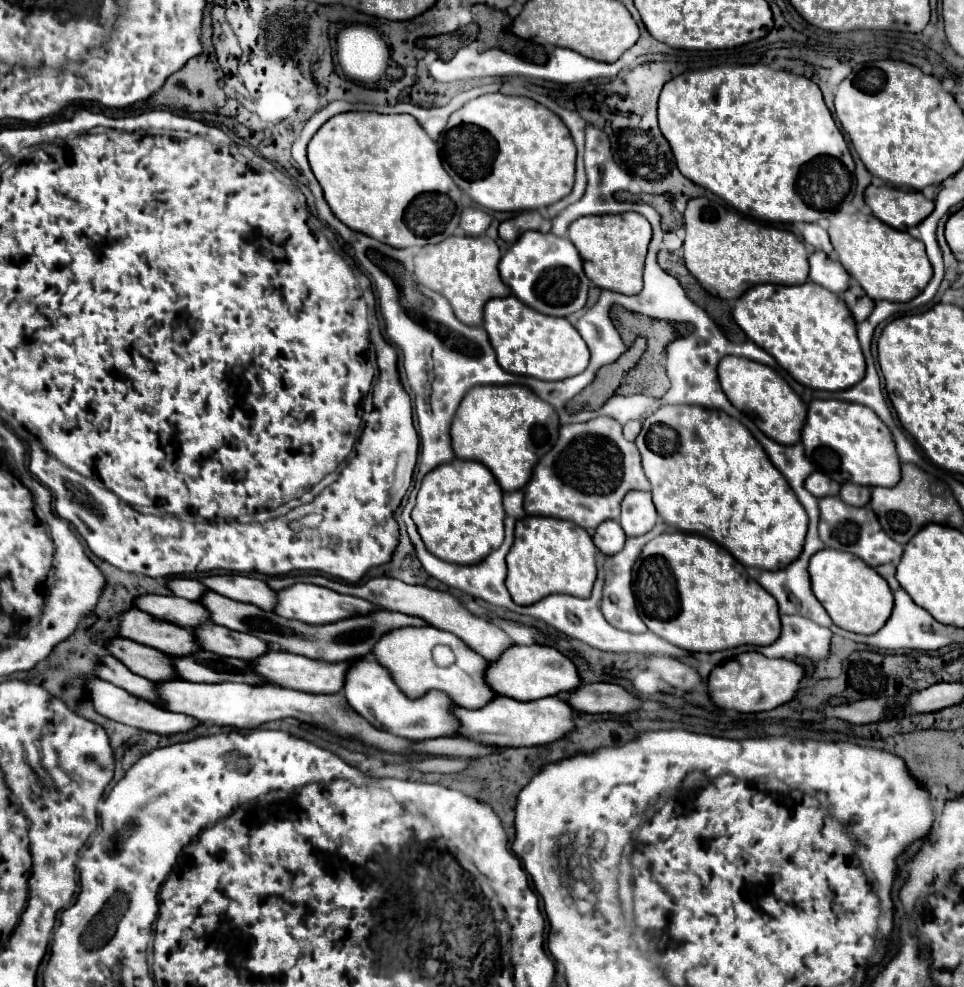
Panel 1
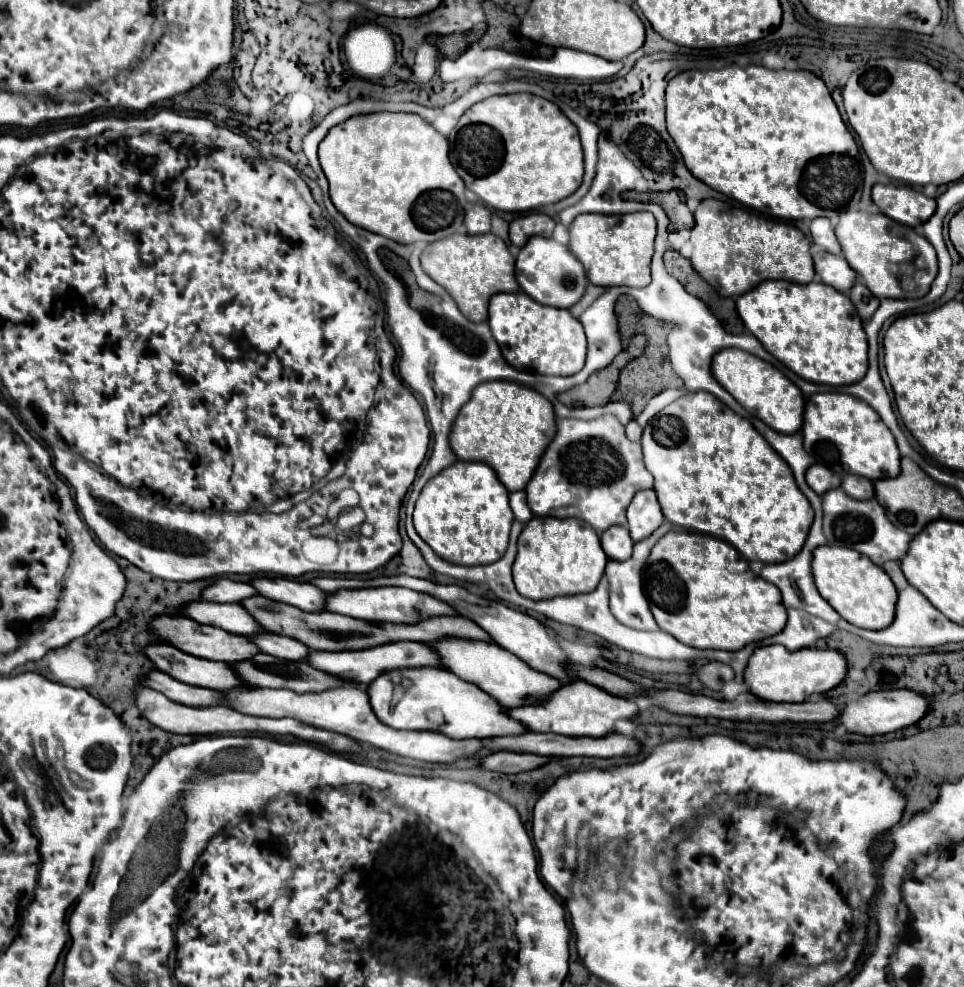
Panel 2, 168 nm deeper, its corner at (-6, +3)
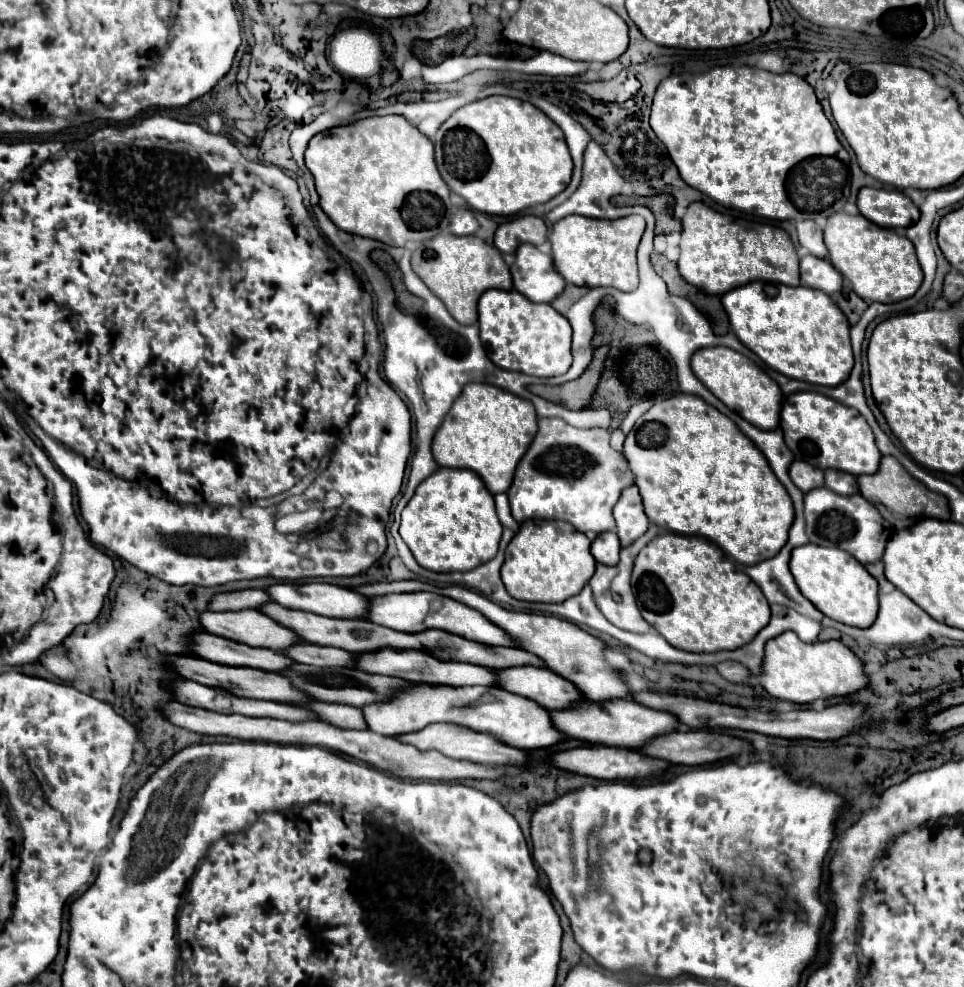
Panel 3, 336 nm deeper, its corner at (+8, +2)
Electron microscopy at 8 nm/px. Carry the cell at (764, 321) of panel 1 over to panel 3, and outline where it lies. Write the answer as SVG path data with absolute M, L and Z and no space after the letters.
M752 282L724 294L722 306L728 312L730 326L736 332L736 336L772 370L794 380L804 380L822 386L842 384L850 376L850 370L854 366L850 334L848 334L850 324L844 318L844 314L838 310L838 306L830 300L828 294L808 286L792 288L776 282Z

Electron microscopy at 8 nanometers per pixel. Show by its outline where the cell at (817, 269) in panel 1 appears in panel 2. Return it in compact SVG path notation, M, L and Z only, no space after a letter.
M826 251L814 255L814 267L816 275L822 279L822 283L846 293L854 285L856 271L846 263L842 255L830 255Z

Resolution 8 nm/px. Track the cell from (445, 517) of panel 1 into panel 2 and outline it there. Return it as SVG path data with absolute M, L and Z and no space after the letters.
M456 461L434 475L422 489L414 509L416 533L438 557L454 565L484 565L498 561L508 547L512 521L514 515L508 505L506 487L488 465L474 461Z

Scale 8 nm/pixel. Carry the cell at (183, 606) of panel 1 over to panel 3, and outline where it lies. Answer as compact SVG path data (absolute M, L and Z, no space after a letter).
M238 610L238 612L204 612L200 614L200 624L206 632L232 638L234 642L242 642L248 646L270 648L270 650L286 650L296 644L298 638L292 630L280 626L272 618L264 616L258 610Z

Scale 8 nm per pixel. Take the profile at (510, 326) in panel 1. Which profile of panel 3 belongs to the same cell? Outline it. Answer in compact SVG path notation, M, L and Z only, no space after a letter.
M486 290L478 300L480 340L490 360L504 368L528 376L550 378L568 372L570 354L570 322L550 304L534 304L516 290Z

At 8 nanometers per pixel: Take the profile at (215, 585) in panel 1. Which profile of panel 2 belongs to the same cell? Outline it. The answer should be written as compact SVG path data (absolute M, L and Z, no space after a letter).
M260 577L260 579L254 579L252 585L260 591L260 595L294 605L302 611L324 611L326 599L330 595L316 585L298 583L282 577Z

